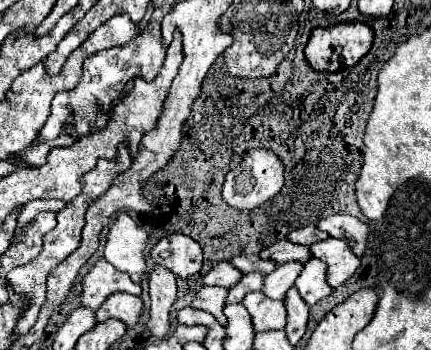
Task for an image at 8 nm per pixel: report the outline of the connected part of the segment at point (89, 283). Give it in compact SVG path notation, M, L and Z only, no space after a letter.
M98 260L96 266L82 280L82 306L98 310L104 300L114 292L128 292L140 296L140 284L134 284L130 276L116 270L110 262Z

